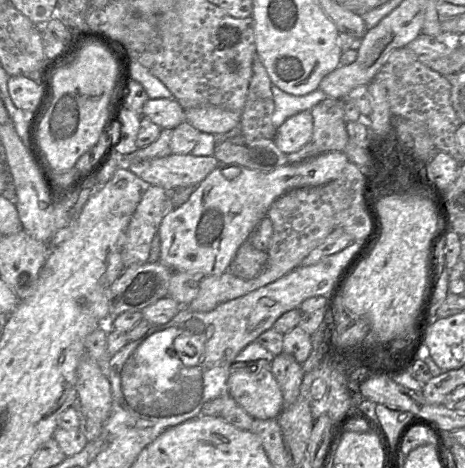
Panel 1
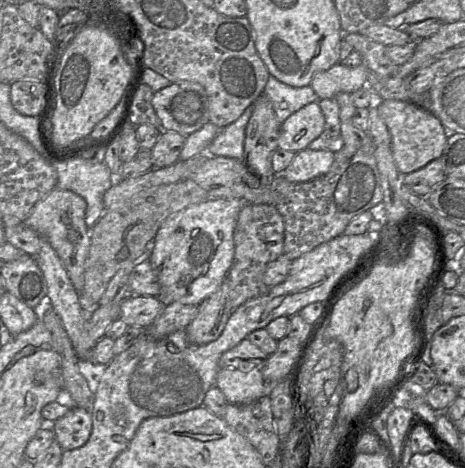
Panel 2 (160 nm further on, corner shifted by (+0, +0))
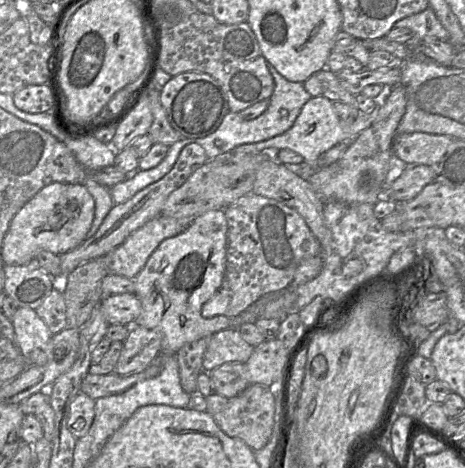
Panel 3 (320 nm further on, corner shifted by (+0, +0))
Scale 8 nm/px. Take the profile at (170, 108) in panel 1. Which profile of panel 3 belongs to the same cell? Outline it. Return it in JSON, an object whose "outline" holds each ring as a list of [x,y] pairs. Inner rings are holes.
{"outline":[[[203,72],[173,76],[160,91],[160,101],[171,126],[185,138],[203,138],[216,131],[230,112],[227,95],[218,80]]]}

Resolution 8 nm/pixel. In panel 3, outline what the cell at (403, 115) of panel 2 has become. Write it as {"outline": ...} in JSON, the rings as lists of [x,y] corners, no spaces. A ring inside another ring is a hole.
{"outline":[[[323,95],[311,97],[302,107],[293,126],[278,136],[273,138],[249,144],[242,144],[231,151],[232,155],[257,154],[263,149],[277,148],[279,150],[288,148],[300,154],[304,161],[312,167],[318,166],[320,155],[342,141],[352,141],[359,133],[368,128],[377,118],[382,106],[382,99],[376,100],[375,107],[365,113],[358,113],[358,116],[352,123],[341,121],[333,108],[333,102]]]}

